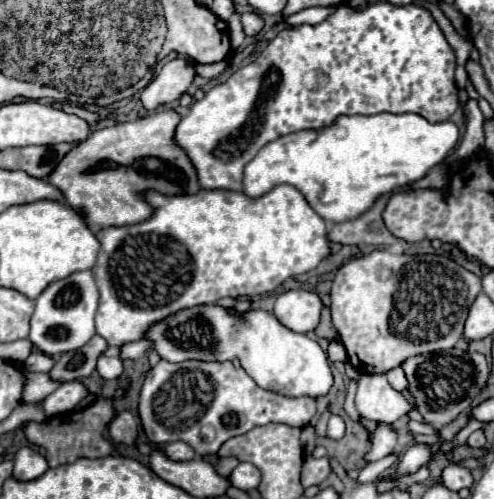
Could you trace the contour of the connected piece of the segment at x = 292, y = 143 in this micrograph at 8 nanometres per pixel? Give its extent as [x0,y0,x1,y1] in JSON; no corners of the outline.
[243,115,459,223]

